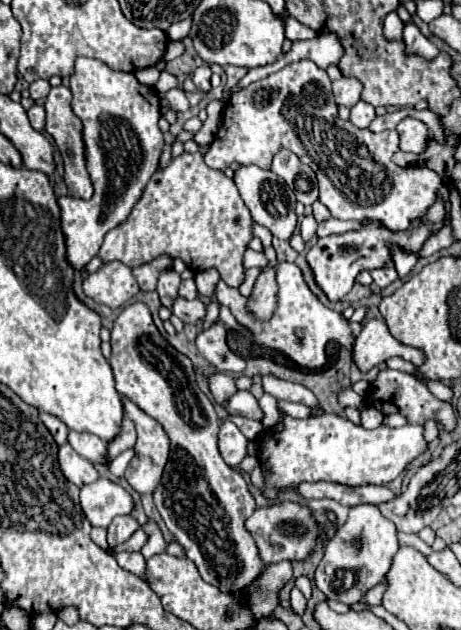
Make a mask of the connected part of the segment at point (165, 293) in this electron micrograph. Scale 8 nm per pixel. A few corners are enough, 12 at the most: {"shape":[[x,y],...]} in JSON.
{"shape":[[172,268],[158,276],[160,302],[170,308],[178,296],[180,274]]}

